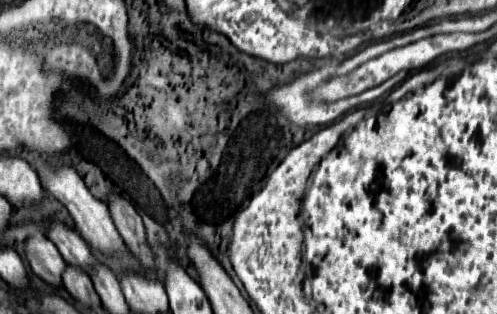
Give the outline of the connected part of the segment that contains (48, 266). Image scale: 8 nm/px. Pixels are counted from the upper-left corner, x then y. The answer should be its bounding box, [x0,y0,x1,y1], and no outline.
[26,236,66,288]

